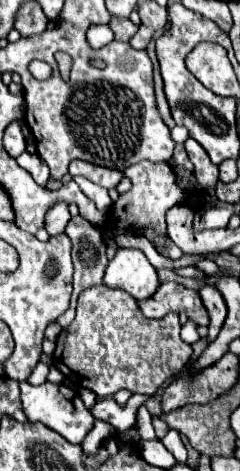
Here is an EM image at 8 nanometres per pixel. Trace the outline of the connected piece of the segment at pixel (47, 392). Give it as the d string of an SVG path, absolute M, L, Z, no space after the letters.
M20 381L20 391L22 391L22 405L28 421L40 421L48 425L50 429L54 429L74 445L80 445L84 437L90 433L90 429L94 427L96 421L94 415L84 407L80 395L64 383L46 381L42 385L30 385L28 381Z

